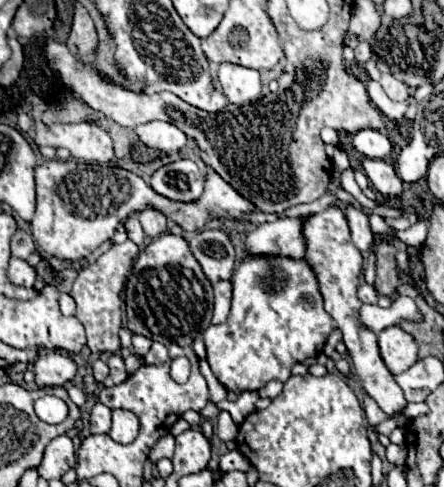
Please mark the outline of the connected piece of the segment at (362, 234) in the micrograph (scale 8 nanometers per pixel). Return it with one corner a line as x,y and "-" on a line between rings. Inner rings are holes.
347,207
345,213
347,213
349,229
351,229
351,239
353,239
353,243
357,245
357,249
359,249
359,251
371,249
373,239
375,239
375,233
371,231
369,217
367,217
365,213
353,209
353,207

